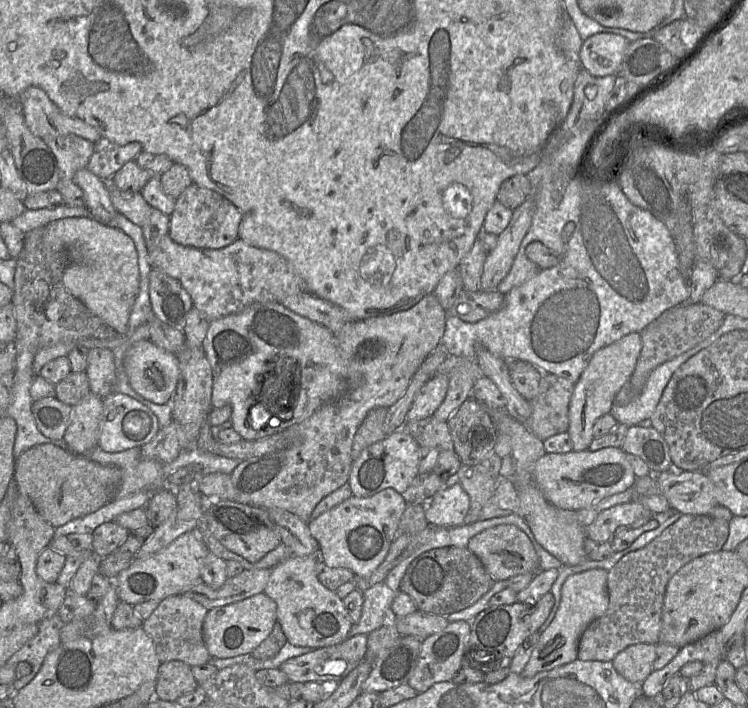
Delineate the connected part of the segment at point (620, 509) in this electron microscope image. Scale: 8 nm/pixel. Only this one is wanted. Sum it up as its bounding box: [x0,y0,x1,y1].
[586,501,653,544]

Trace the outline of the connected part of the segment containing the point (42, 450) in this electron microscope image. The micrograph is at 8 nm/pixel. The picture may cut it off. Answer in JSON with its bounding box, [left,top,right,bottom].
[14,444,122,528]

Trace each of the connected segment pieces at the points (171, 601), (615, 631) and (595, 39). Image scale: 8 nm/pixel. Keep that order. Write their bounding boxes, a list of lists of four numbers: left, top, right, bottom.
[[141,594,211,667],[578,514,729,662],[579,33,630,76]]

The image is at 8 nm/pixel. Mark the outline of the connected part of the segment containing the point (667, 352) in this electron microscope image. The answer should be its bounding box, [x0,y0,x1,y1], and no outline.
[614,303,725,406]

